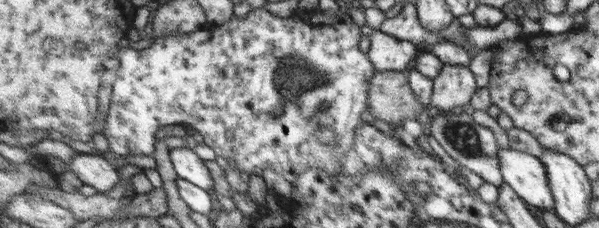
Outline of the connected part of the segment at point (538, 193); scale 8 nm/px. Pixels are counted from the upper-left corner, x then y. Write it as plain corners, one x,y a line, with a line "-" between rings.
511,147
499,148
498,168
503,182
523,202
540,210
554,209
547,178
538,158

